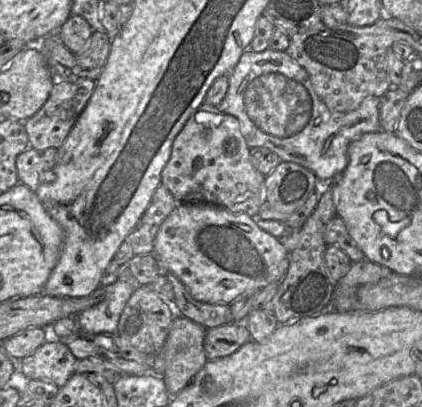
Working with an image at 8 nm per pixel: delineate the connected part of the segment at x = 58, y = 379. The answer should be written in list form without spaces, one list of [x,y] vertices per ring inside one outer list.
[[[50,337],[32,354],[17,361],[17,368],[27,380],[51,382],[60,388],[74,374],[76,360],[63,340]]]

